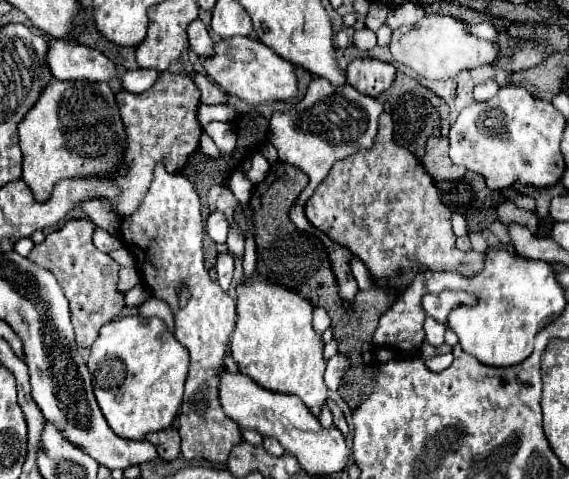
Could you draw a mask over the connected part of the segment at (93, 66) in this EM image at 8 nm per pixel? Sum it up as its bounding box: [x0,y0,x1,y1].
[46,39,116,81]

